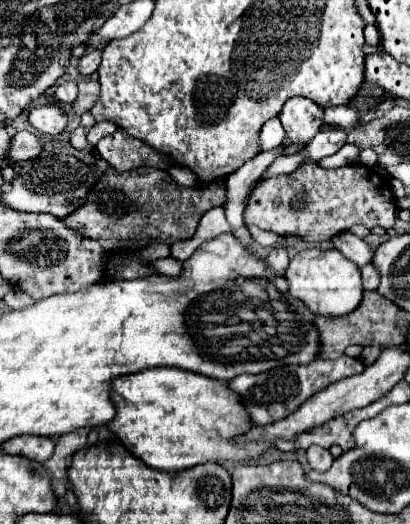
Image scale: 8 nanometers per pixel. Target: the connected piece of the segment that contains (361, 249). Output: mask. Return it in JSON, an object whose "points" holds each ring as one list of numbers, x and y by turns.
{"points":[[344,231,340,235,334,237,334,247,350,261,354,261,358,267,364,267,366,263,372,261,374,257,374,249,364,243,362,239,358,239,356,235,352,235,350,231]]}

